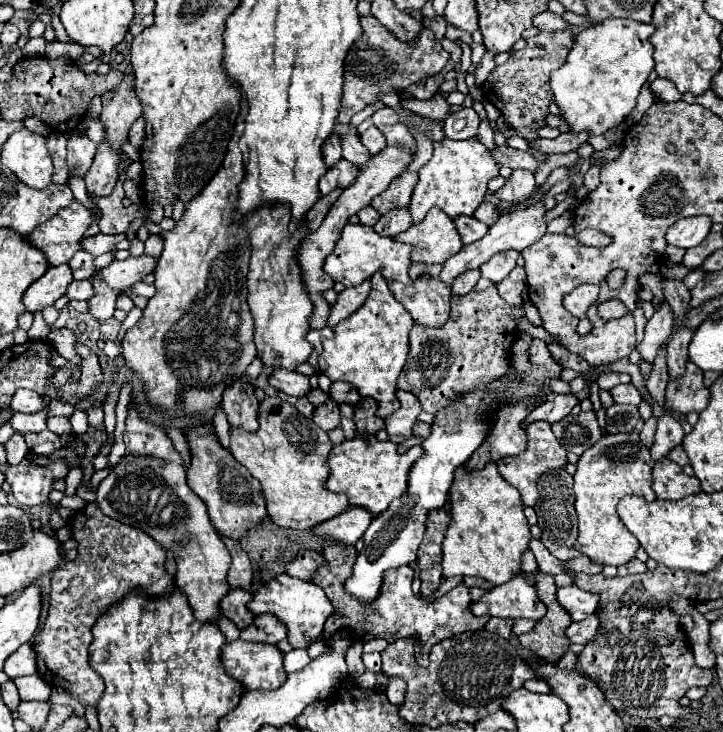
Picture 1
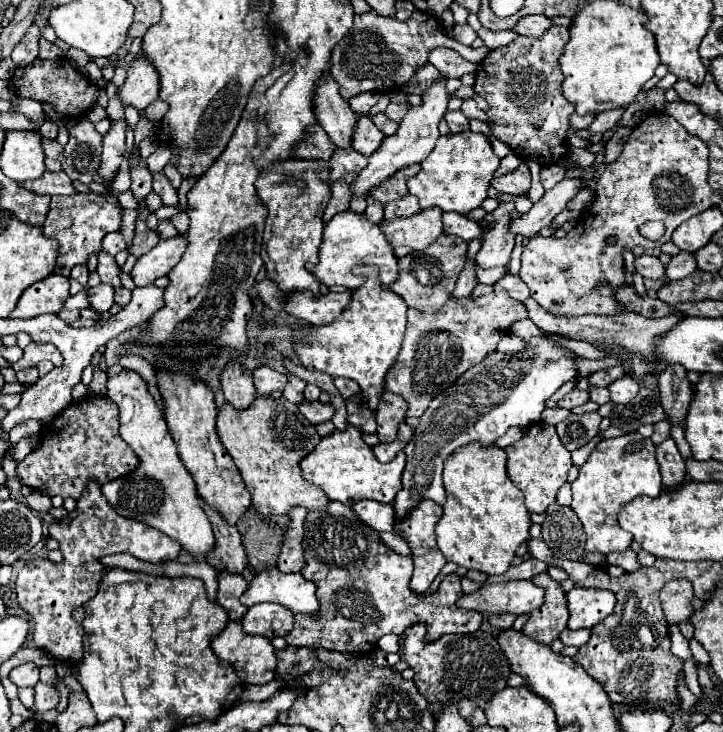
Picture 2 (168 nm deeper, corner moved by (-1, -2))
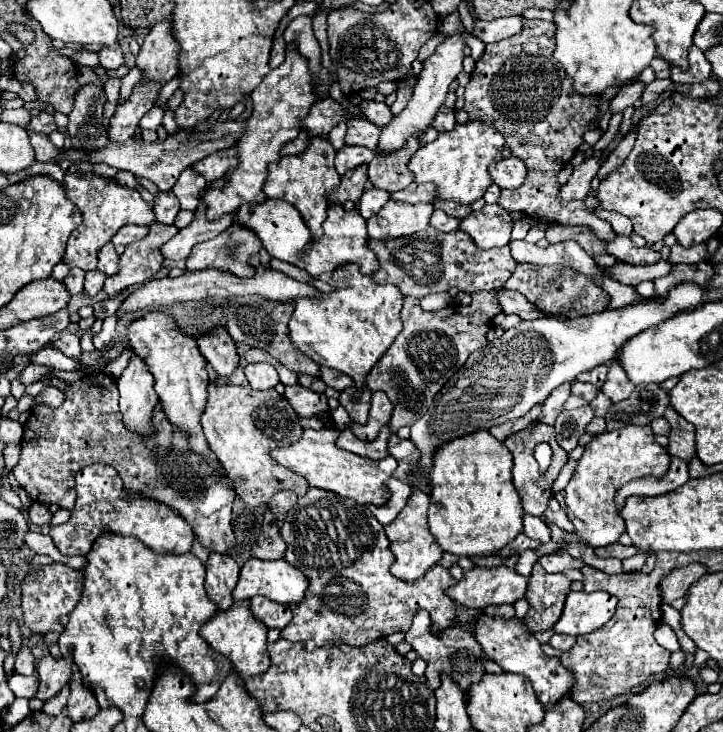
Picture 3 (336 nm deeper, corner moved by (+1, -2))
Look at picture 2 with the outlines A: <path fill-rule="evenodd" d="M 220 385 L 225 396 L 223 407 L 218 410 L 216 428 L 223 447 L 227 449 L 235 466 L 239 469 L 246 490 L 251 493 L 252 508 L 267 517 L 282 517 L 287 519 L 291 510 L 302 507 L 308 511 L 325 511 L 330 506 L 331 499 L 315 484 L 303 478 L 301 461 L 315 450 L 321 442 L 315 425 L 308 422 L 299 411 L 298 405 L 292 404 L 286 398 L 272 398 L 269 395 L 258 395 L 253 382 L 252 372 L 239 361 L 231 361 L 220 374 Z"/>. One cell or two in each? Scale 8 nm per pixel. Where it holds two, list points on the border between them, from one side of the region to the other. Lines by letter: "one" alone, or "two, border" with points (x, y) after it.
A: two, border (258, 395), (244, 409), (236, 409), (228, 402), (225, 403)

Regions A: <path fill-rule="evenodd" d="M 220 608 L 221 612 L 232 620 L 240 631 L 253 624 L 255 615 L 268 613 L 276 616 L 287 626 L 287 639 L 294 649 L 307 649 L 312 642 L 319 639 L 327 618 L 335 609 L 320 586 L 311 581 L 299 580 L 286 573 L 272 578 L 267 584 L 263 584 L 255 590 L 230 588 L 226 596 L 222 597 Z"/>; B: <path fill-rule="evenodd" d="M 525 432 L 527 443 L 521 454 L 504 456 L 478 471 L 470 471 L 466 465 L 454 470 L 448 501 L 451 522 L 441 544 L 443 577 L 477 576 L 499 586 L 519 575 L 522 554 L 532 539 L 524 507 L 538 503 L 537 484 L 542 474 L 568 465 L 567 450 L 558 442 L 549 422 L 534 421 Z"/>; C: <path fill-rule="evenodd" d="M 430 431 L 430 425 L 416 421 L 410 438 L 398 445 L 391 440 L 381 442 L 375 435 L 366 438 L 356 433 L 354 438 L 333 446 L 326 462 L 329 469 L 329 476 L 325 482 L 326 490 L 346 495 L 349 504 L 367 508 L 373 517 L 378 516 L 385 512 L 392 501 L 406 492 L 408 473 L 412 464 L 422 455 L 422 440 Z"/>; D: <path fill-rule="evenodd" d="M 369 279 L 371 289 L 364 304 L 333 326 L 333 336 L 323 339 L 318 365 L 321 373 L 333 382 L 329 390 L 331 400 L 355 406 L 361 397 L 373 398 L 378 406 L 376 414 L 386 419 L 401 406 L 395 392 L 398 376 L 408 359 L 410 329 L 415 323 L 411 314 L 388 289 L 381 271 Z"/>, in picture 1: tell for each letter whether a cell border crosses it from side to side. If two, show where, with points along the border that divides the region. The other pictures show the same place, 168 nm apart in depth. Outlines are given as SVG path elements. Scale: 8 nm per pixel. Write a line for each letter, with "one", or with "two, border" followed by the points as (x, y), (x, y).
A: two, border (254, 590), (246, 604), (254, 615)
B: two, border (497, 463), (498, 472), (520, 494), (521, 502), (524, 506)
C: two, border (397, 445), (396, 449), (399, 452), (413, 445), (420, 446)
D: two, border (333, 382), (337, 380), (349, 382), (361, 396)

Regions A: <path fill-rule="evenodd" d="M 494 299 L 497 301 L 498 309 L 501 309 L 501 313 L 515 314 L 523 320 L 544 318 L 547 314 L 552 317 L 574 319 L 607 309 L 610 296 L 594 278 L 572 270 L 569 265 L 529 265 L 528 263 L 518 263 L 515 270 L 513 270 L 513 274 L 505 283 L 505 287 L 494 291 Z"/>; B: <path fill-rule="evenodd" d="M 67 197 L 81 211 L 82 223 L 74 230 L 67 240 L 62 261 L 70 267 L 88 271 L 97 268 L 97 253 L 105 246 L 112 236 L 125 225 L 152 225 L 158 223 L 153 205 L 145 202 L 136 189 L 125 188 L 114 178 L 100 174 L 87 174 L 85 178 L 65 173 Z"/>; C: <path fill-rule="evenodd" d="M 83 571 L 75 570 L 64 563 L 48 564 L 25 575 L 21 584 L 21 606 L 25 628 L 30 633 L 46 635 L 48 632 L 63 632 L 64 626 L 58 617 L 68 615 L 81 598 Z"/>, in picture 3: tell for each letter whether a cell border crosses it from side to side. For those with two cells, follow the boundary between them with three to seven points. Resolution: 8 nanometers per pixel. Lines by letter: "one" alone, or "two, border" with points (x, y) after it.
A: two, border (504, 287), (516, 290), (524, 295), (529, 303), (544, 315)
B: one
C: one

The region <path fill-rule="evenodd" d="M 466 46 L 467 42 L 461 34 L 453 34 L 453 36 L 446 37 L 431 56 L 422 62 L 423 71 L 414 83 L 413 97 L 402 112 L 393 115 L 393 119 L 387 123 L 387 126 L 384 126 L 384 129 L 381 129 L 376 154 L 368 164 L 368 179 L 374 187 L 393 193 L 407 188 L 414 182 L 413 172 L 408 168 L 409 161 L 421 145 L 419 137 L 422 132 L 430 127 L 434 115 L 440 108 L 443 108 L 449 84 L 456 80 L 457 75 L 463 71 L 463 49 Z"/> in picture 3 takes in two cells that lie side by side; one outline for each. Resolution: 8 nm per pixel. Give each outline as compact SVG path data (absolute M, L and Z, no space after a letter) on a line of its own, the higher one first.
M453 34L446 37L439 46L432 52L431 56L422 62L423 71L416 78L414 83L413 97L407 106L399 114L393 115L393 119L381 129L381 135L376 150L380 153L388 153L392 150L402 148L406 139L419 137L426 128L432 124L434 115L440 108L443 108L445 98L447 98L449 84L456 80L457 75L463 71L462 62L464 60L464 48L467 42L461 34Z
M417 137L406 139L398 150L380 153L376 150L374 158L368 164L368 179L374 187L393 193L403 190L414 182L414 175L408 165L421 142Z

